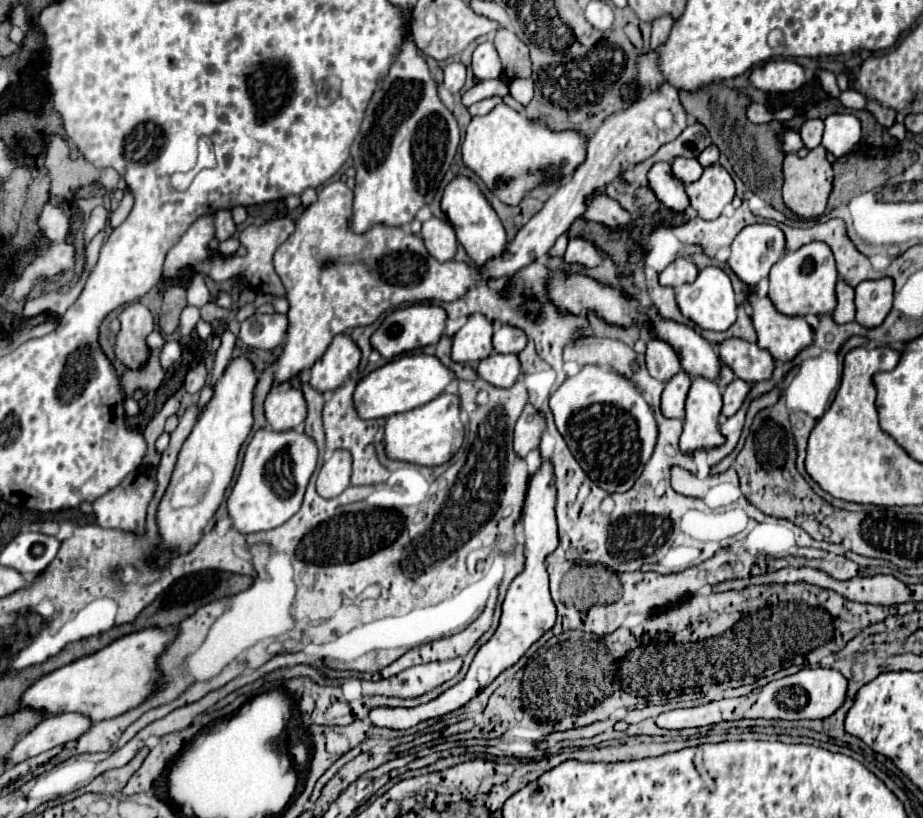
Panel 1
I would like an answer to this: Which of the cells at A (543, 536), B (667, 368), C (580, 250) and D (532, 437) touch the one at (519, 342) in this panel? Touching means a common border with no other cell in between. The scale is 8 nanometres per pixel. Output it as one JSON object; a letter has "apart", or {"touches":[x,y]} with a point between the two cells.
{"A":"apart","B":"apart","C":"apart","D":"apart"}

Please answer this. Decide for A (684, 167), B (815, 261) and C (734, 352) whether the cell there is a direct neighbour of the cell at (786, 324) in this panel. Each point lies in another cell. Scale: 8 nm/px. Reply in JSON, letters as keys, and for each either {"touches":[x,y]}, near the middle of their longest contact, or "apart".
{"A":"apart","B":{"touches":[780,311]},"C":{"touches":[766,350]}}

